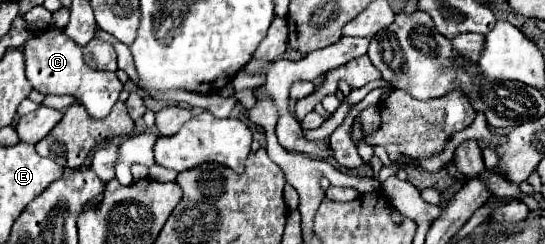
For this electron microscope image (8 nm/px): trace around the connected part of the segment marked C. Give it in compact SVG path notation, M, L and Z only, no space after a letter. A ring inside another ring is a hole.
M46 28L46 32L42 30L34 34L24 42L22 52L26 58L26 78L34 90L44 96L74 96L92 118L106 118L122 92L122 82L118 80L116 72L104 72L86 66L84 46L76 44L64 30Z

